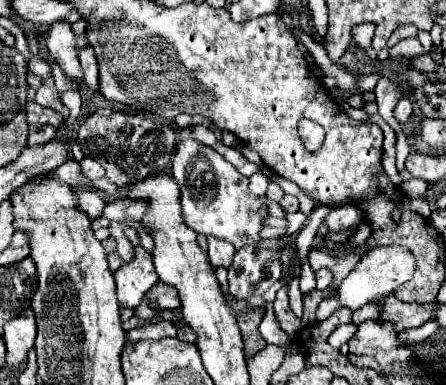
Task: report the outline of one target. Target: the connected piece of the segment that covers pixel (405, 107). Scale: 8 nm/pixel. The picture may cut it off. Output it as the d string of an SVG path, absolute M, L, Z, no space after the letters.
M402 98L402 100L396 104L396 108L394 108L394 118L396 118L398 122L408 122L410 114L412 114L412 102L410 102L408 98Z

